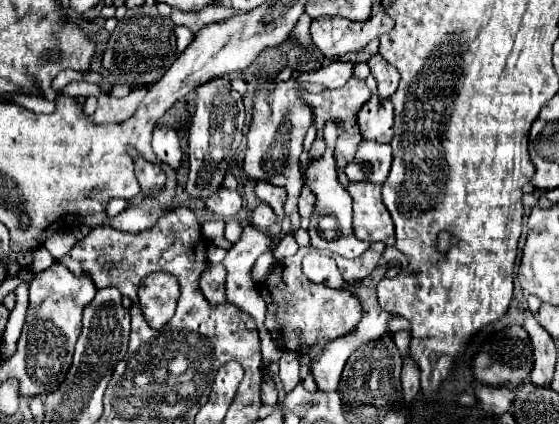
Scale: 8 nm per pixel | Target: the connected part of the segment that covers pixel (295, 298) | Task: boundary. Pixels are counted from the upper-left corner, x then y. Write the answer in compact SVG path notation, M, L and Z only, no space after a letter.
M311 246L301 247L297 250L297 254L287 258L287 280L283 278L285 264L283 262L273 264L265 280L257 284L257 290L265 298L267 304L275 306L275 310L267 310L267 320L265 320L265 328L275 340L275 344L279 348L285 348L291 342L291 346L297 346L299 356L307 356L313 362L315 356L325 348L329 340L341 334L347 334L359 322L361 306L357 298L353 298L349 292L341 292L329 286L315 284L303 274L301 260L311 250Z

